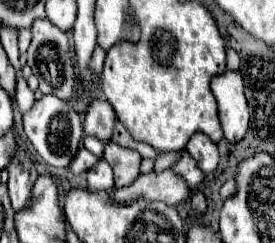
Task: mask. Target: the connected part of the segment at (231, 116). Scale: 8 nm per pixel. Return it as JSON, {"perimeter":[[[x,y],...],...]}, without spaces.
{"perimeter":[[[225,69],[211,79],[211,91],[219,105],[219,119],[229,143],[241,141],[251,125],[251,109],[245,99],[245,83],[241,71]]]}

